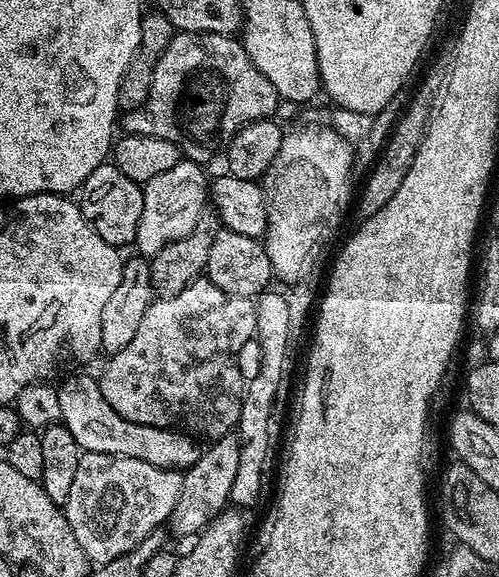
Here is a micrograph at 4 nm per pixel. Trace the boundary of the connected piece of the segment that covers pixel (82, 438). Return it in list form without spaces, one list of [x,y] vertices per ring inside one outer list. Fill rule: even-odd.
[[[74,372],[71,378],[66,378],[62,383],[57,383],[58,403],[60,404],[60,422],[66,430],[72,434],[72,439],[78,445],[79,451],[87,454],[111,454],[112,456],[124,456],[132,460],[144,460],[153,466],[159,466],[165,470],[185,471],[198,458],[199,447],[194,447],[194,442],[184,435],[178,434],[177,429],[164,426],[149,426],[148,424],[136,424],[132,420],[122,418],[111,408],[108,400],[104,400],[102,388],[97,377],[89,378],[86,374]]]

